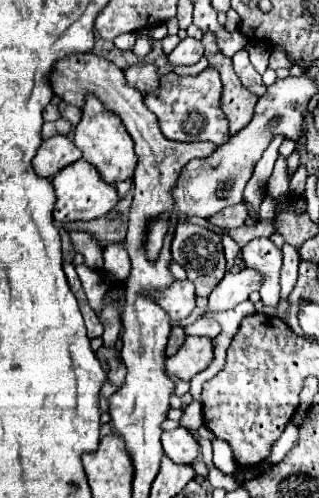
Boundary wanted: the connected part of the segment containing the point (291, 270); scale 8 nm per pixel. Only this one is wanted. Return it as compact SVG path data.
M284 244L282 252L284 252L284 266L282 266L282 278L280 278L280 286L282 286L282 292L280 296L282 298L288 298L290 292L294 290L294 284L298 280L298 252L294 252L296 248Z

